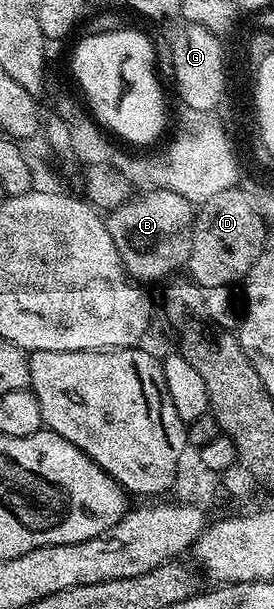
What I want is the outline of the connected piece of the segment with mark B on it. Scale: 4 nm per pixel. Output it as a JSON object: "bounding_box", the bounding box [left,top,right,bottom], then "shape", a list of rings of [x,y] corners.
{"bounding_box":[105,188,196,285],"shape":[[[165,188],[132,194],[127,202],[109,212],[105,219],[109,237],[113,237],[113,245],[117,245],[123,268],[132,280],[148,285],[147,283],[155,283],[158,279],[166,280],[186,268],[196,214],[191,201],[180,193]]]}

